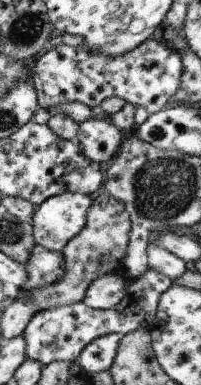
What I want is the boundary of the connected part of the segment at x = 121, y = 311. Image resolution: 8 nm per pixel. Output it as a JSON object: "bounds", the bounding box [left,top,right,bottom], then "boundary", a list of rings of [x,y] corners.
{"bounds":[21,268,171,367],"boundary":[[[147,268],[139,274],[139,278],[125,282],[121,300],[109,309],[93,309],[79,300],[71,306],[55,306],[49,310],[36,311],[21,333],[25,340],[26,358],[39,362],[41,367],[53,361],[71,362],[76,360],[86,344],[97,337],[109,333],[122,336],[143,327],[150,329],[159,295],[171,284],[169,278],[155,272],[153,268]]]}

